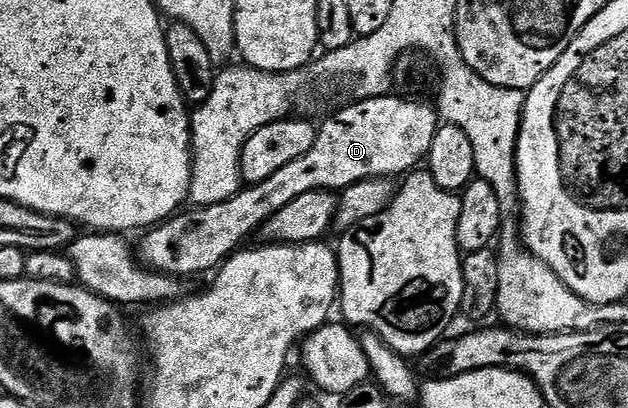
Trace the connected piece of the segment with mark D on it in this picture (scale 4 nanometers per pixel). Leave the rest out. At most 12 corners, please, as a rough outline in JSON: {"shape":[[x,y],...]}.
{"shape":[[364,97],[332,112],[305,155],[233,199],[142,234],[148,269],[219,266],[285,203],[407,175],[441,118]]}

